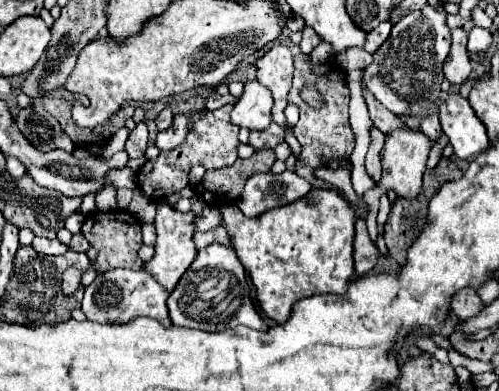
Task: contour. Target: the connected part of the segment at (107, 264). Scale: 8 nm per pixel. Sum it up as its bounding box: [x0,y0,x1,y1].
[81,209,143,273]

